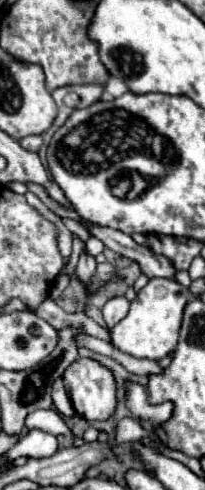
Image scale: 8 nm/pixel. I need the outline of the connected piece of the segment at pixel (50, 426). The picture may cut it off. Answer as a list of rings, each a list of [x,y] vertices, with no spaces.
[[[54,409],[32,411],[26,417],[26,427],[28,429],[40,429],[40,431],[46,431],[46,433],[52,433],[52,435],[68,435],[70,433],[68,425],[60,417],[60,413],[54,411]]]

